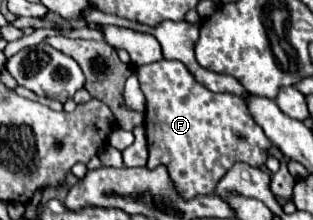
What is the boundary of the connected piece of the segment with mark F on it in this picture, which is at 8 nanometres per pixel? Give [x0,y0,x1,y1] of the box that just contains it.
[136,60,270,200]

